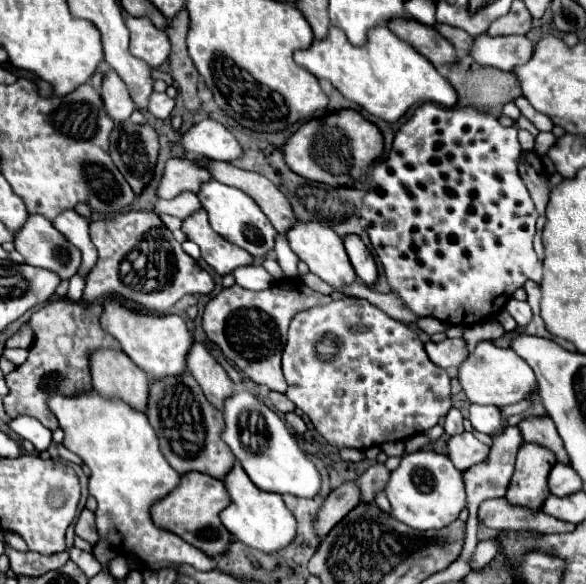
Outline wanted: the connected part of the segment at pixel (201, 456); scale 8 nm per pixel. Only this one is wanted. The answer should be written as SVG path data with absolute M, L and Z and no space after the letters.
M189 372L177 378L151 382L147 418L159 436L163 456L179 474L201 472L221 480L231 472L233 464L237 462L235 454L221 440L221 434L225 430L223 414L207 402L203 390L197 386Z

